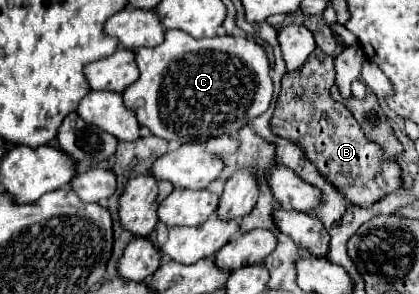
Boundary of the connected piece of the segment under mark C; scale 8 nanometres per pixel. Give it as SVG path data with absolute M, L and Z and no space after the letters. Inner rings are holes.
M167 30L165 42L155 48L137 50L137 66L141 76L123 90L123 102L137 114L141 126L147 126L155 136L179 144L207 142L223 134L237 134L245 124L263 114L273 98L273 80L269 76L269 58L263 46L243 36L193 38L183 30Z

